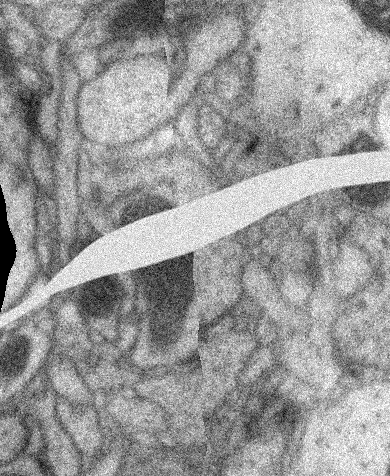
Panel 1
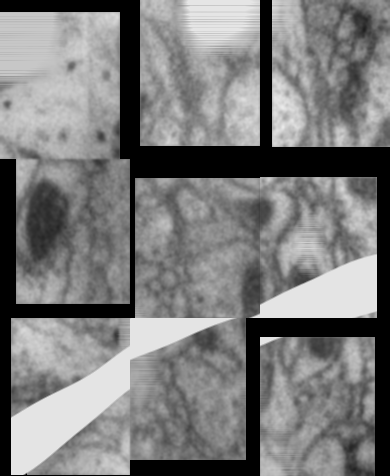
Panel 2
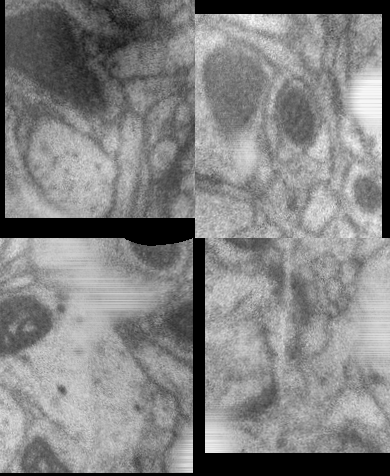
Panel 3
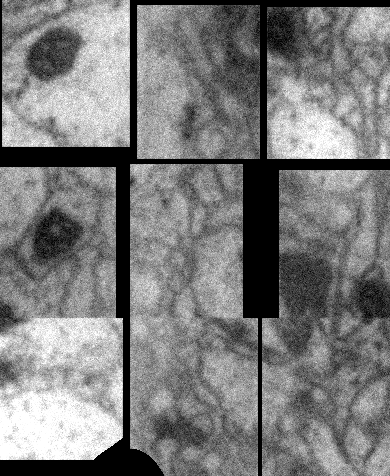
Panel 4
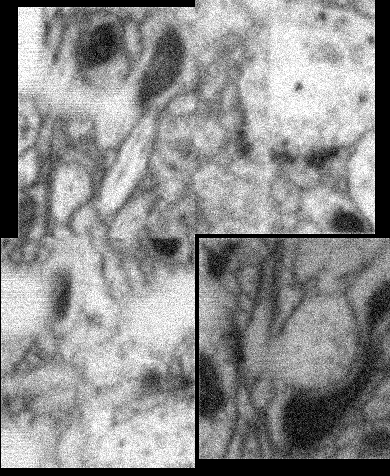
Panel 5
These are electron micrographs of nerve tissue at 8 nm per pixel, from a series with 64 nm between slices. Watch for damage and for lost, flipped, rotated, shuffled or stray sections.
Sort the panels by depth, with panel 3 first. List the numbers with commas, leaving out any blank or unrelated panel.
3, 1, 4, 2, 5

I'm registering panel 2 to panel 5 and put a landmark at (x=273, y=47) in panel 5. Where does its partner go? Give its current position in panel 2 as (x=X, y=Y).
(x=85, y=62)

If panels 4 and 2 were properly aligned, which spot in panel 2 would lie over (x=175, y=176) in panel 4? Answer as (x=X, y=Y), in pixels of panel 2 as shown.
(x=158, y=196)

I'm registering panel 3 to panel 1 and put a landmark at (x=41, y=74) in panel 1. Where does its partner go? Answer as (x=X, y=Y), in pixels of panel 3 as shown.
(x=151, y=150)

